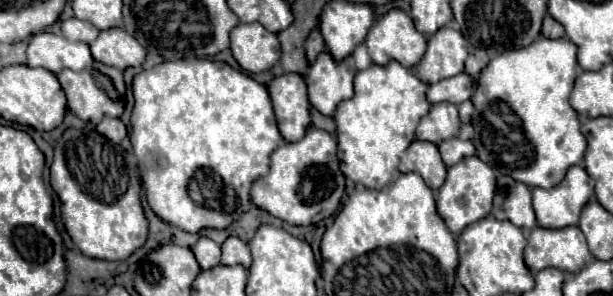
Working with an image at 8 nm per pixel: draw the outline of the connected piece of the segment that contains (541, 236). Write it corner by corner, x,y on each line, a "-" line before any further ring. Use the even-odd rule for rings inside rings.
536,227
528,237
524,261
530,271
556,267
560,271
576,273
592,259
584,233
578,227
542,229

